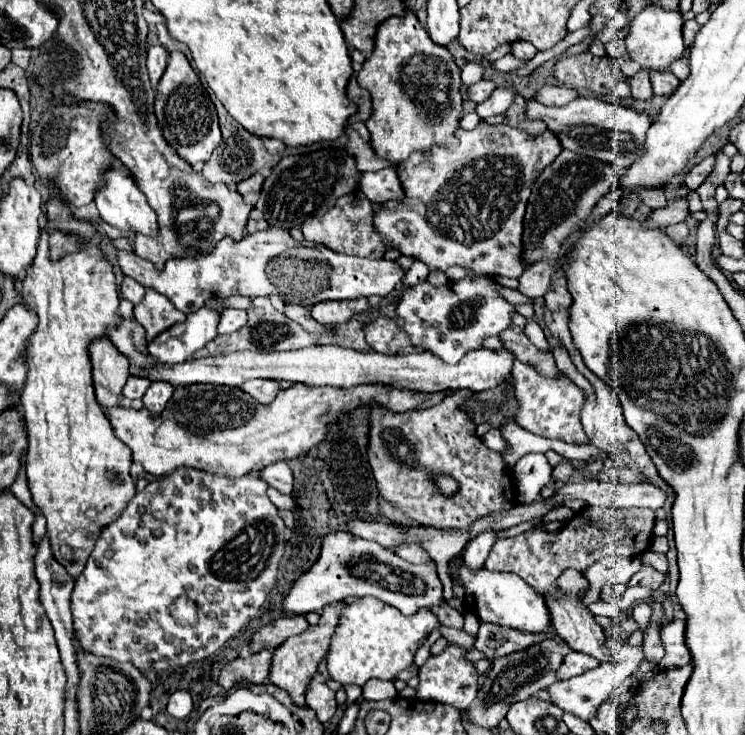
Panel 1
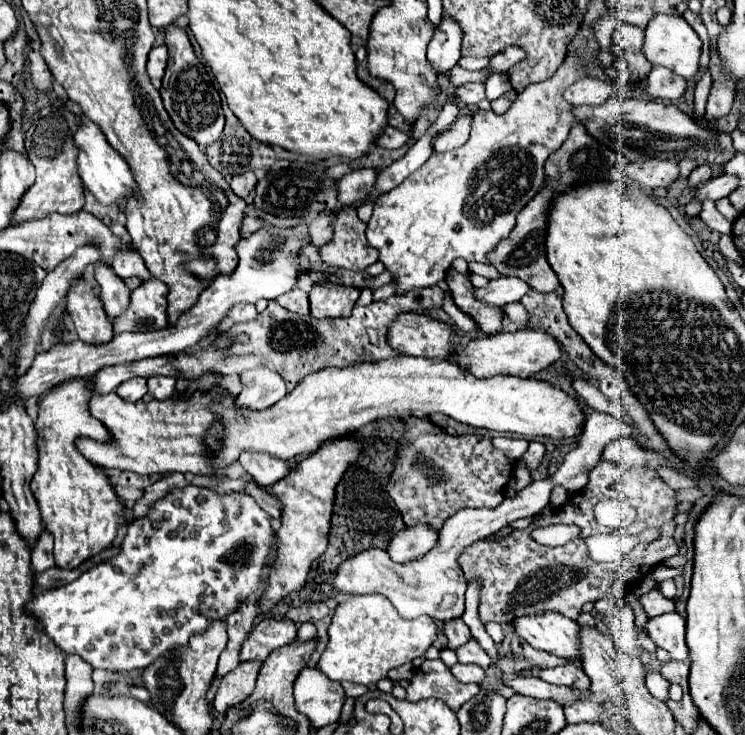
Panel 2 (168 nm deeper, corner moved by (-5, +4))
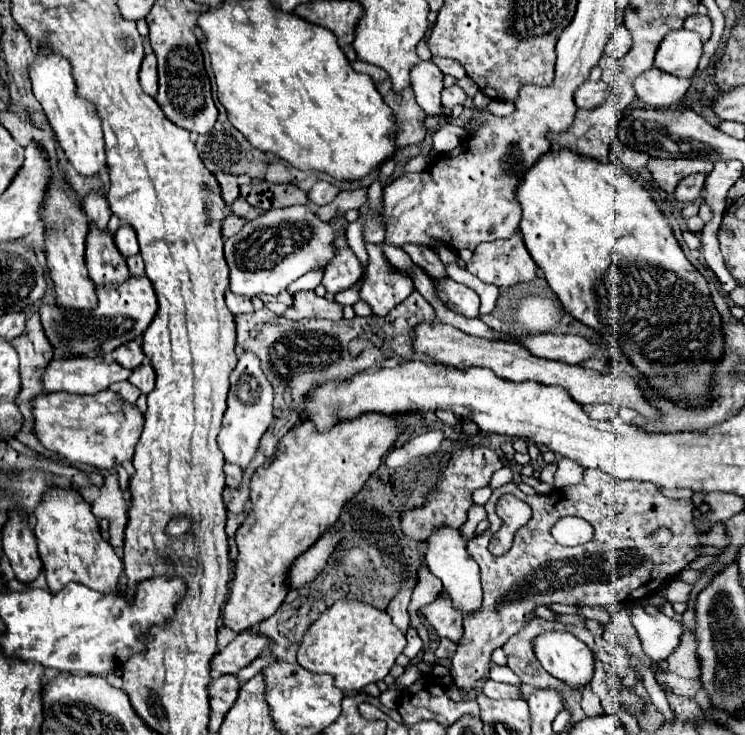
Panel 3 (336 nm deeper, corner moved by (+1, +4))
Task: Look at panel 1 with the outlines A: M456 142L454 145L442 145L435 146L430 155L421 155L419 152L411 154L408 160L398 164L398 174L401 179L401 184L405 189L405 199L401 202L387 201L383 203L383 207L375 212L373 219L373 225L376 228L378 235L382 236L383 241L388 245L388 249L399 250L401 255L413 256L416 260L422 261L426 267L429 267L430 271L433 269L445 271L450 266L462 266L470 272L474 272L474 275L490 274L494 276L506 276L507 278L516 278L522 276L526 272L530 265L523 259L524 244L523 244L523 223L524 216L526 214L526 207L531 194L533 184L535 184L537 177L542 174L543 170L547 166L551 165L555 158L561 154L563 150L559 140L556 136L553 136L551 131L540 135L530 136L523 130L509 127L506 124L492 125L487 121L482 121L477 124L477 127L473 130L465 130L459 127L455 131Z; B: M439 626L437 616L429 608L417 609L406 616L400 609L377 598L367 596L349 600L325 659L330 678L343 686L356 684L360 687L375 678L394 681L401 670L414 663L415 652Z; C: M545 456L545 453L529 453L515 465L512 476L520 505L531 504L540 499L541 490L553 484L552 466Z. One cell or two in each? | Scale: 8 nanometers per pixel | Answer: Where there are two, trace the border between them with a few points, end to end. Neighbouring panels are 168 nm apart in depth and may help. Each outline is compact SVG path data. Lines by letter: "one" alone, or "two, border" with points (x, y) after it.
A: one
B: one
C: one

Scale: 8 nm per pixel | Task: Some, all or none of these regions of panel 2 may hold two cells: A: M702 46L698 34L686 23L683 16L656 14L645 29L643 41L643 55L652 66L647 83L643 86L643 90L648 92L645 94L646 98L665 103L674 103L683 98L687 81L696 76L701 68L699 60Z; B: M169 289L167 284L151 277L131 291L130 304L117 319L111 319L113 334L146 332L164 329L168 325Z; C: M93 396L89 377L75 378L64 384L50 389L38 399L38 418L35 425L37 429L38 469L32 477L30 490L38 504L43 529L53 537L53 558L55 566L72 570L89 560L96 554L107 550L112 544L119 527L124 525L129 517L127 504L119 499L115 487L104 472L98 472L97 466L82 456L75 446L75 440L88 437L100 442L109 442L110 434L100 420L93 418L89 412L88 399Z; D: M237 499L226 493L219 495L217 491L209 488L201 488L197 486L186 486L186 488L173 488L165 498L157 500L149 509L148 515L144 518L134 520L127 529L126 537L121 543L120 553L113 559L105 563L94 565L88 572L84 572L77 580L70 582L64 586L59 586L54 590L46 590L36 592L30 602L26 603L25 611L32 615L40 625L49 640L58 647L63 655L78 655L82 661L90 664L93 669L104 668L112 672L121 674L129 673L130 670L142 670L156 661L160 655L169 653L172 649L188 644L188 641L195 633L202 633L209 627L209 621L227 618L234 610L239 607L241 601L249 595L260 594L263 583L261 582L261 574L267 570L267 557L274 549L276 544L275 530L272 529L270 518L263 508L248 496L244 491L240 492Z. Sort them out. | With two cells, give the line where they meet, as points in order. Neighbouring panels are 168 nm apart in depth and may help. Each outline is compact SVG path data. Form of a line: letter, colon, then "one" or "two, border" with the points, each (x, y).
A: two, border (652, 67), (654, 65), (667, 67), (686, 81)
B: one
C: one
D: one

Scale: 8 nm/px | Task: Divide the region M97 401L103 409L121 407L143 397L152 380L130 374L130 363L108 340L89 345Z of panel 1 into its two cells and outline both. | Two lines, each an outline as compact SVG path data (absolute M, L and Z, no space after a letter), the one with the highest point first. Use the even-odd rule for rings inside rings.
M96 340L89 345L93 381L97 401L103 409L125 404L122 388L130 375L130 363L124 354L108 340Z
M130 374L127 383L122 388L125 401L130 402L136 398L142 398L151 383L152 380L145 379L143 376Z

